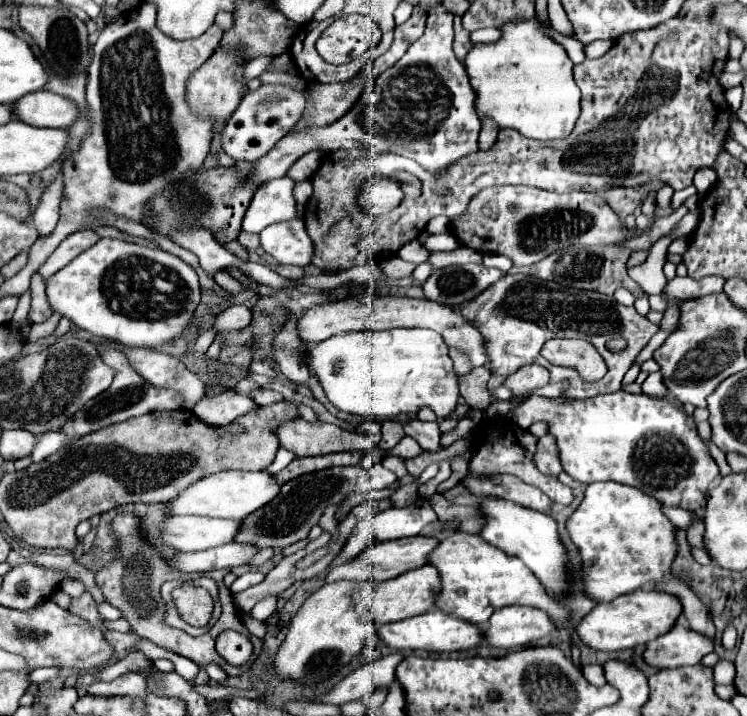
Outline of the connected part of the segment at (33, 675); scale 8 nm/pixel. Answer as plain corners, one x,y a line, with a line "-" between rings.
45,667
35,669
29,673
29,683
35,685
35,683
43,683
43,681
49,681
54,679
59,674
59,668
57,667

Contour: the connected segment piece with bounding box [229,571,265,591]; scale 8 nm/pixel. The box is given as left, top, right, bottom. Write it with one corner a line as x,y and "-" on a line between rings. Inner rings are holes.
249,571
249,573
239,575
239,577
235,579
235,583
233,583
229,589
231,589
231,591
243,591
243,589
247,589
247,587
251,587
251,585
261,583
263,579
265,579
263,573
259,573
259,571

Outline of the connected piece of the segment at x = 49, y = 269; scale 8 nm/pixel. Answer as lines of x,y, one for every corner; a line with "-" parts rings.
85,229
85,231
77,231
73,235
69,235
67,239
61,241
61,245
47,257
47,261
39,267
39,275
43,277
43,281
47,283
53,273
57,273
61,267
65,267
71,259
75,259
79,253
83,253
85,249
89,249
93,243
99,241
99,235

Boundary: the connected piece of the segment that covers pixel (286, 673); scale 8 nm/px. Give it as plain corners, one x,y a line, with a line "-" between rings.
351,581
327,583
301,605
301,609
291,619
287,637
279,645
273,659
277,677
301,685
317,685
333,677
341,667
349,665
353,657
361,655
363,641
375,633
375,623
369,619
359,619
359,615
353,611
353,587
355,583

